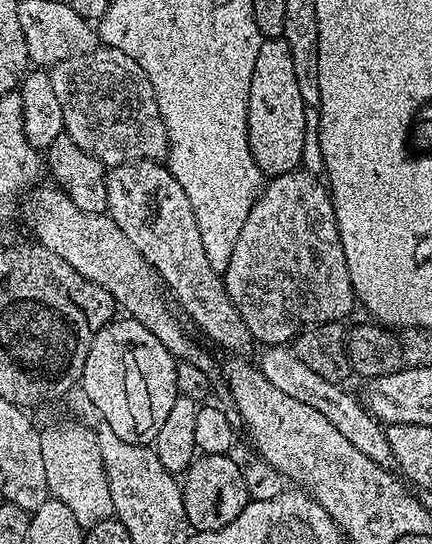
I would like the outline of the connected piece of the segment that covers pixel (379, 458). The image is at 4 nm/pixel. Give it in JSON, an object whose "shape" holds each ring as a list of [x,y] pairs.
{"shape":[[[276,344],[265,347],[265,350],[258,361],[258,368],[266,376],[268,382],[274,384],[280,392],[285,392],[286,396],[291,396],[294,400],[299,400],[302,404],[307,404],[310,408],[320,412],[326,420],[335,422],[342,436],[346,436],[354,448],[358,448],[364,455],[370,457],[382,467],[389,467],[392,462],[392,449],[390,448],[387,431],[381,423],[369,414],[356,397],[345,398],[340,386],[335,382],[326,381],[324,377],[318,376],[316,372],[310,370],[302,361],[296,358],[291,349],[283,345]]]}

